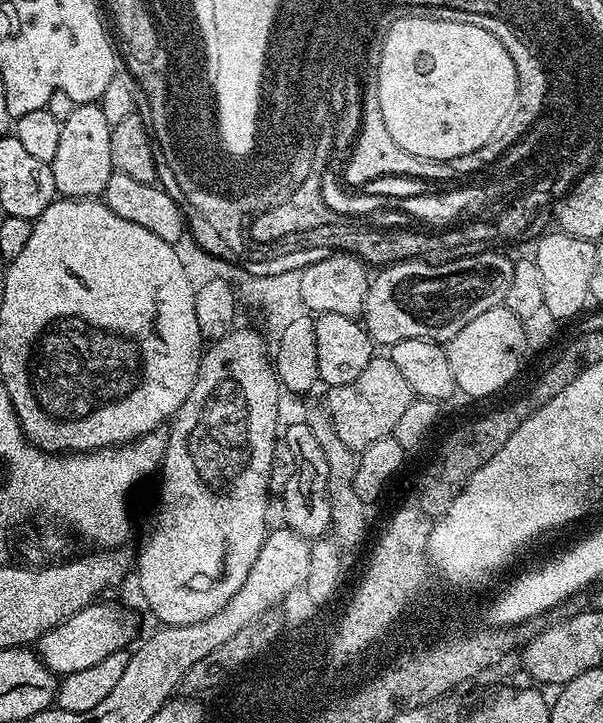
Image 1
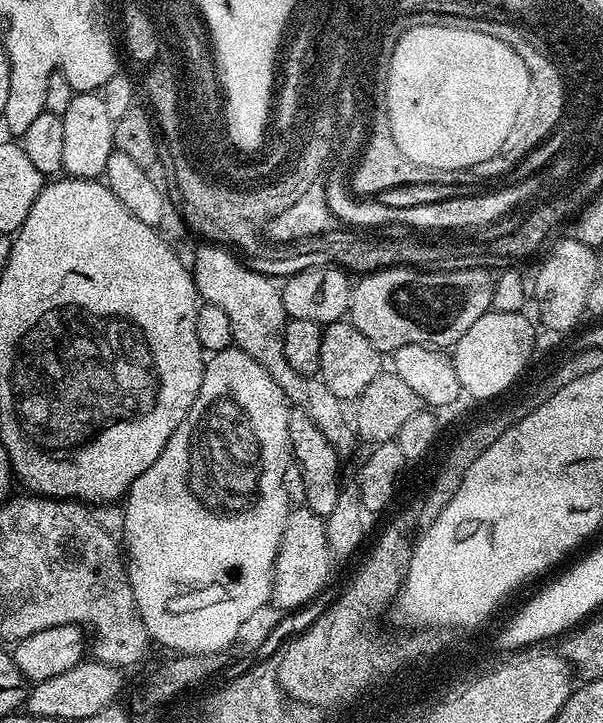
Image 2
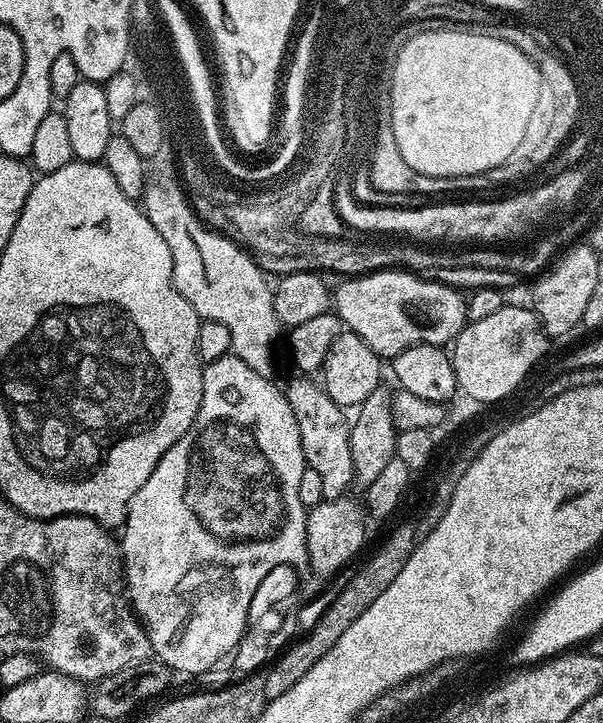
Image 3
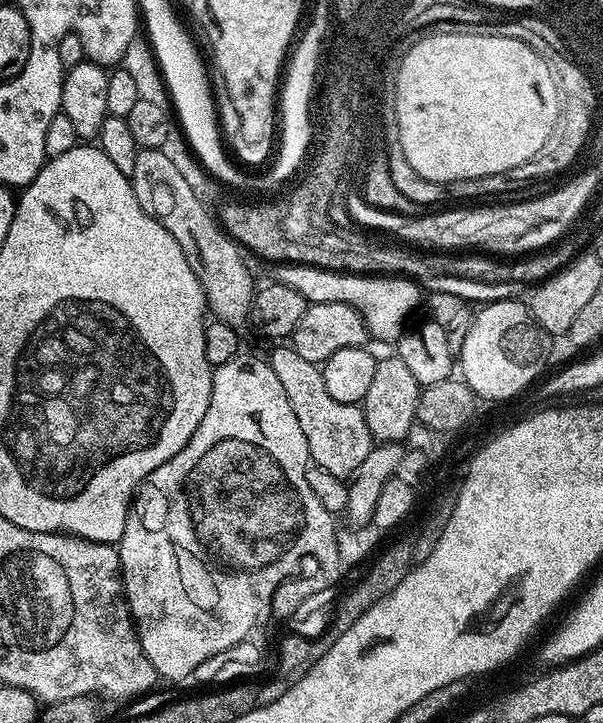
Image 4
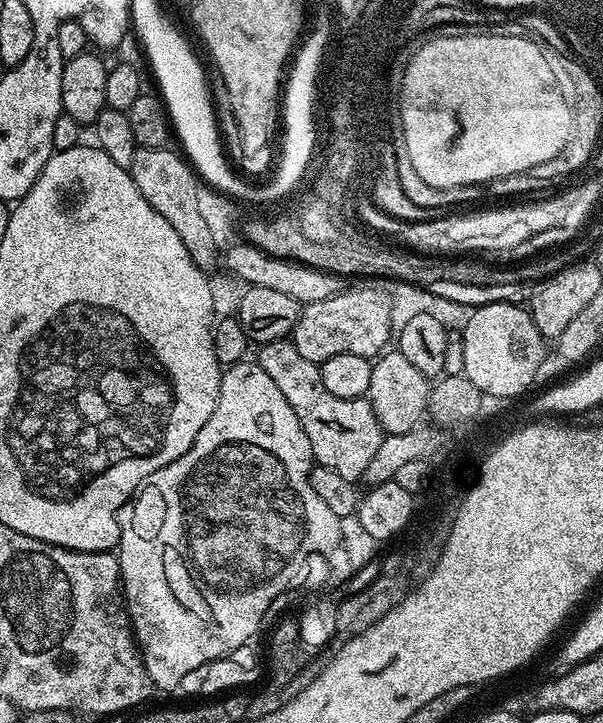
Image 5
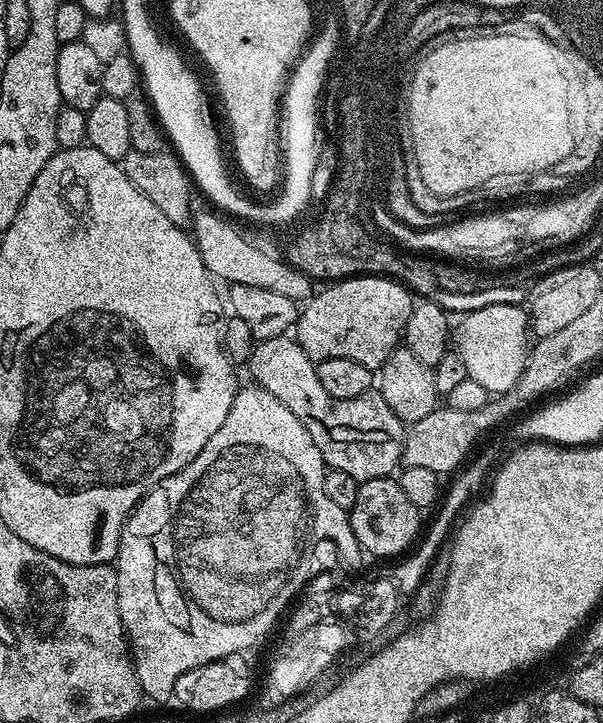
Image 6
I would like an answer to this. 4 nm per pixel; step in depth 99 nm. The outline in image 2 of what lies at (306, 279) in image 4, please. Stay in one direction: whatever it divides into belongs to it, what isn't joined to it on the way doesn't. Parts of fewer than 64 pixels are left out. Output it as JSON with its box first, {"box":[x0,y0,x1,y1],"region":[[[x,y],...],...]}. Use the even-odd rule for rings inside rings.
{"box":[350,267,496,354],"region":[[[413,267],[386,268],[364,274],[352,290],[350,323],[382,354],[396,352],[402,346],[428,344],[431,348],[447,349],[492,308],[496,285],[487,268],[428,272]]]}

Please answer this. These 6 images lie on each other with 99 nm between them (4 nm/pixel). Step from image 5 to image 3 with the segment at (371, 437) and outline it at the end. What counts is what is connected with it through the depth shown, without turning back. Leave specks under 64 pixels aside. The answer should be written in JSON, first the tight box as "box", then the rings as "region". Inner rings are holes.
{"box":[286,374,352,500],"region":[[[296,374],[286,384],[286,395],[290,402],[290,410],[294,410],[294,418],[298,422],[298,434],[302,438],[302,454],[307,467],[318,472],[322,484],[321,494],[325,500],[338,500],[345,495],[348,486],[352,486],[352,459],[350,458],[350,420],[345,409],[333,402],[319,383],[316,384],[311,375]]]}

